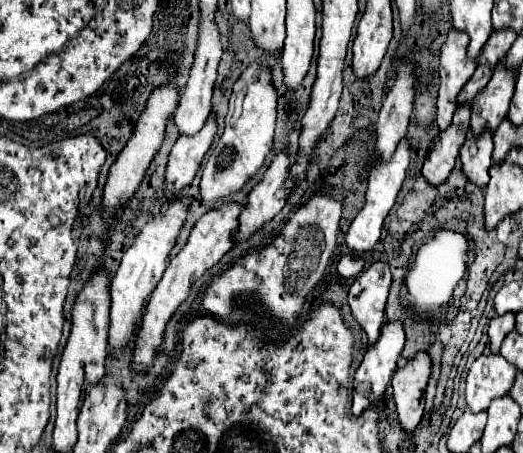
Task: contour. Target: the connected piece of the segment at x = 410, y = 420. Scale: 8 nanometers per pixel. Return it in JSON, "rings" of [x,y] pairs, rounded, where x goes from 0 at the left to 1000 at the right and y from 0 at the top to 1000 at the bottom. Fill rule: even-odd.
{"rings":[[[797,779],[790,797],[755,819],[748,841],[763,934],[774,951],[793,951],[809,921],[809,863],[824,823],[824,792],[816,779]]]}

